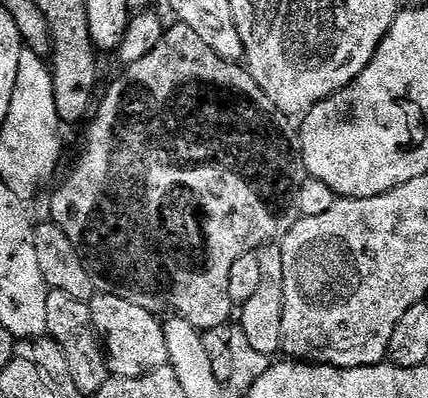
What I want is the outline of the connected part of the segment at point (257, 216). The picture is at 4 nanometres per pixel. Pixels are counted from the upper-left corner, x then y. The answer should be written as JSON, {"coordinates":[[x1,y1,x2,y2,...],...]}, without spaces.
{"coordinates":[[182,22,173,24,173,27,170,25,147,56,130,63,125,69,127,70,114,80,110,90,106,92,105,99,85,134,85,147,69,174,69,194,57,194,50,200,48,217,54,224,61,226,63,232,67,232,67,238,75,244,94,287,100,293,119,296,127,300,127,304,139,304,139,308,158,316,172,312,202,332,221,330,230,321,228,318,235,314,229,295,231,264,235,264,239,256,256,252,262,246,284,238,285,233,301,217,297,197,299,188,303,188,307,171,298,127,290,115,275,108,269,98,256,91,256,86,249,82,249,71,244,65,228,62,223,60,223,56,211,52,211,47,190,26]]}

